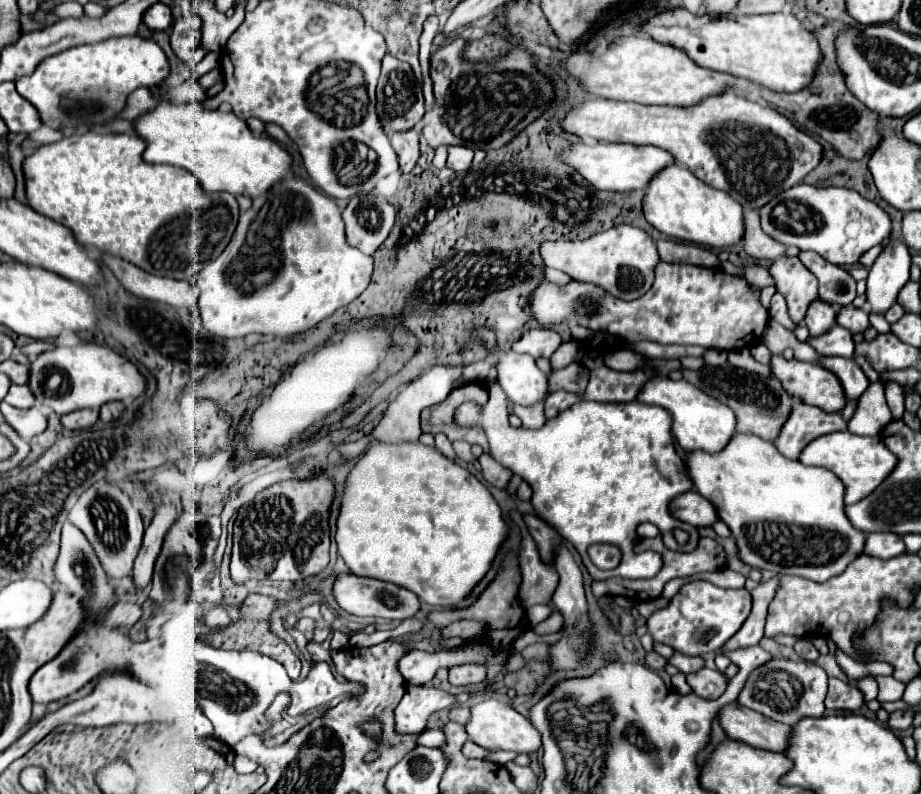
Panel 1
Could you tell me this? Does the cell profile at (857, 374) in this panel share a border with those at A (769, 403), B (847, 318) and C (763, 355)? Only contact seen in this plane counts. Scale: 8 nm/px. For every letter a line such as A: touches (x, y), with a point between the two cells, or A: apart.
A: apart
B: apart
C: apart

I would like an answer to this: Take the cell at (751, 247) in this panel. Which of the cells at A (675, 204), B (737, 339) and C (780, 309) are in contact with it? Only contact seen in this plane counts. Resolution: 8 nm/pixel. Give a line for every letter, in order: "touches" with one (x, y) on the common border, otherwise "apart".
A: touches (742, 227)
B: apart
C: apart

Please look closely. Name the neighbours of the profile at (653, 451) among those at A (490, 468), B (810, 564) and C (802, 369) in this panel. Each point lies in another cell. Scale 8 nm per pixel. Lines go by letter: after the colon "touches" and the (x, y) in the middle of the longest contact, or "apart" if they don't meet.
A: touches (500, 463)
B: touches (687, 475)
C: apart

